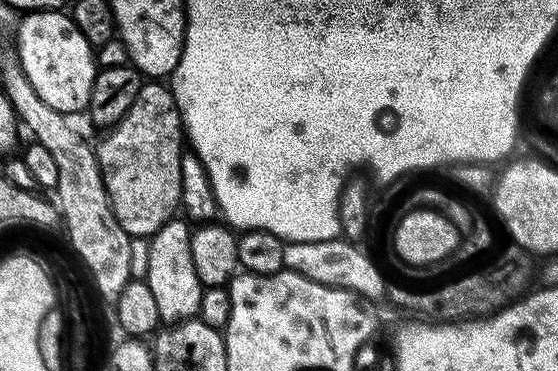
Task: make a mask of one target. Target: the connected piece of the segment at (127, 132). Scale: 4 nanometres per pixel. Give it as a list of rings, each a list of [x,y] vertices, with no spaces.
[[[164,83],[141,84],[140,90],[138,91],[138,99],[134,99],[134,107],[130,107],[130,111],[126,111],[124,118],[117,125],[111,126],[105,133],[108,134],[100,142],[95,142],[94,148],[114,215],[118,219],[120,226],[128,232],[129,237],[151,239],[167,221],[171,221],[177,216],[178,206],[180,205],[180,188],[182,187],[182,163],[180,160],[184,158],[186,152],[186,134],[182,128],[180,108],[176,106],[176,100],[174,99],[171,88]]]

